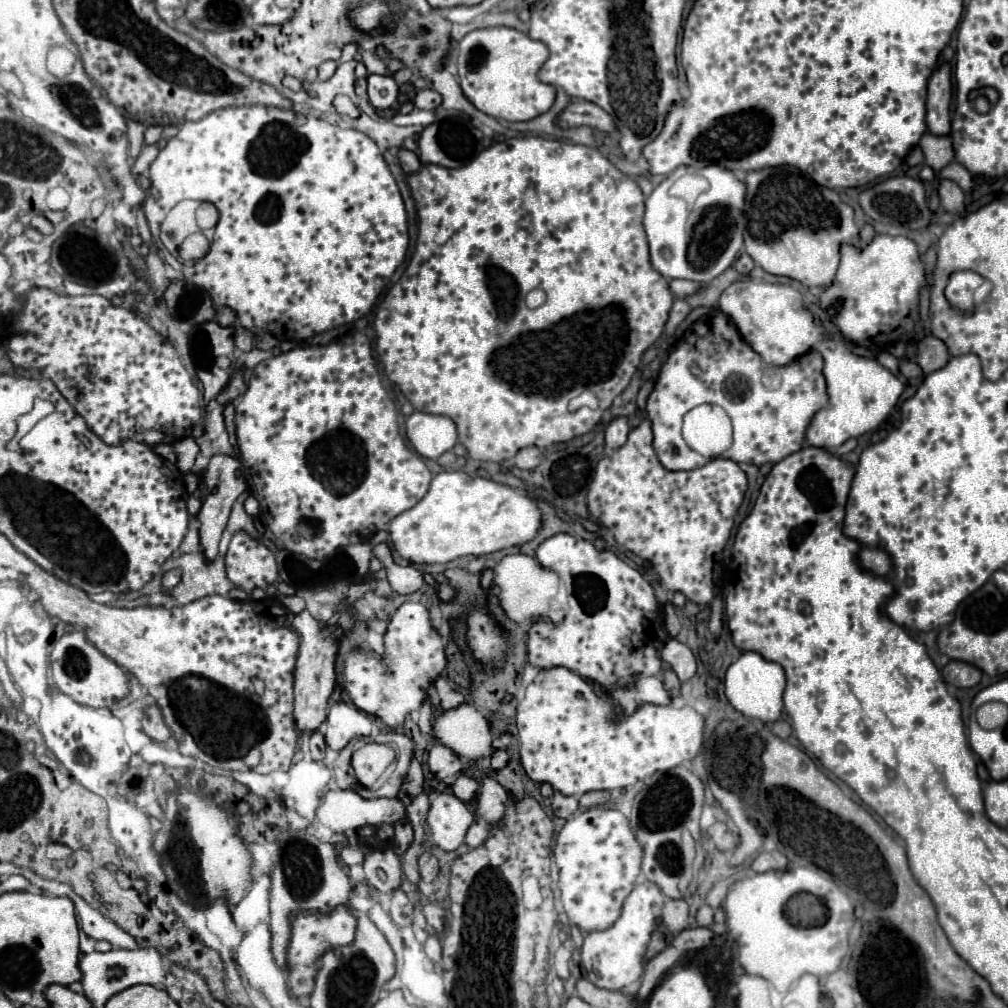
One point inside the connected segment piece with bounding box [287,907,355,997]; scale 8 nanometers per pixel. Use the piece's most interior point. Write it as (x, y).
(312, 934)

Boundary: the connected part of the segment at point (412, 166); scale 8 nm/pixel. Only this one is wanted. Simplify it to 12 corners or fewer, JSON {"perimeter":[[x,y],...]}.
{"perimeter":[[401,149],[397,153],[405,175],[417,173],[421,167],[415,153]]}

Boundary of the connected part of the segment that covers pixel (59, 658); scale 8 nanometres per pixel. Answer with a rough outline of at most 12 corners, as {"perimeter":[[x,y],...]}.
{"perimeter":[[81,629],[55,641],[55,689],[87,707],[129,695],[123,669]]}

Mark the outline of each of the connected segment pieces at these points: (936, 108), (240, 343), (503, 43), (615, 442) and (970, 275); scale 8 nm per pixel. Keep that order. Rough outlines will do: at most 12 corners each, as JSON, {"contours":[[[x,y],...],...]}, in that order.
{"contours":[[[951,65],[928,81],[929,133],[951,131]],[[245,329],[235,335],[235,345],[243,351],[253,349],[253,335]],[[511,27],[467,33],[463,95],[503,121],[555,103],[547,47]],[[627,419],[605,429],[605,445],[615,451],[629,435]],[[953,271],[945,285],[949,305],[975,311],[973,293],[985,279],[975,271]]]}

